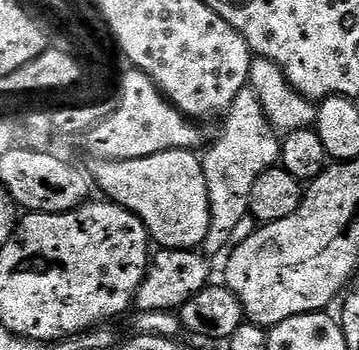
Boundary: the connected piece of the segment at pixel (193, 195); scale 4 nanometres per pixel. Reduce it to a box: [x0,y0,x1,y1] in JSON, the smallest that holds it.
[90,150,210,250]

